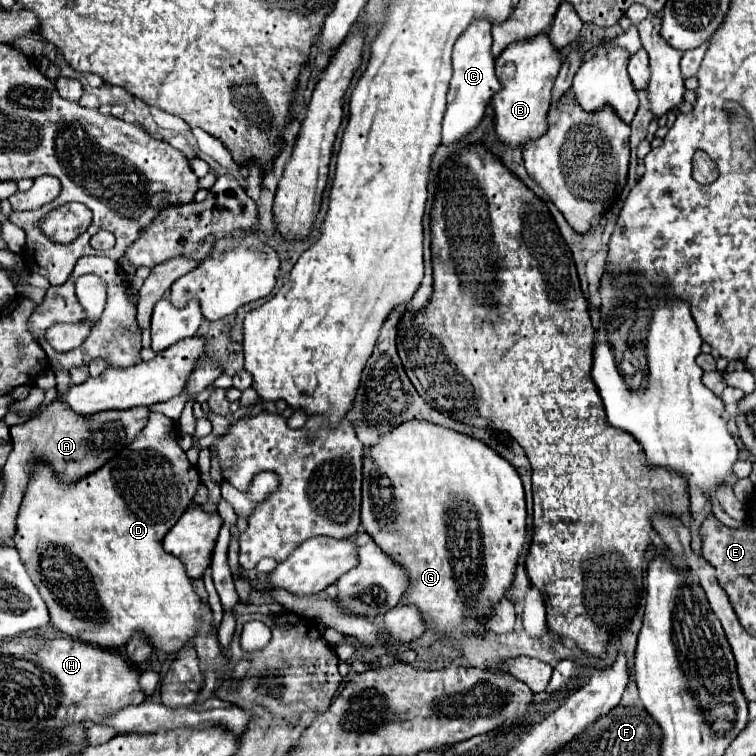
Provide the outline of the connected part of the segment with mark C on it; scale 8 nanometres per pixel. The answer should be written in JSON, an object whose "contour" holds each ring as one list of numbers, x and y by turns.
{"contour":[[479,18,467,28,467,32,461,34,461,38,455,42,455,48,453,48,453,78,447,94,447,112,443,118,441,144,451,146,463,140,465,136,469,136,471,130,475,130,483,120,489,100,499,90,501,90,501,84,495,76,495,60,491,56,491,24]]}

